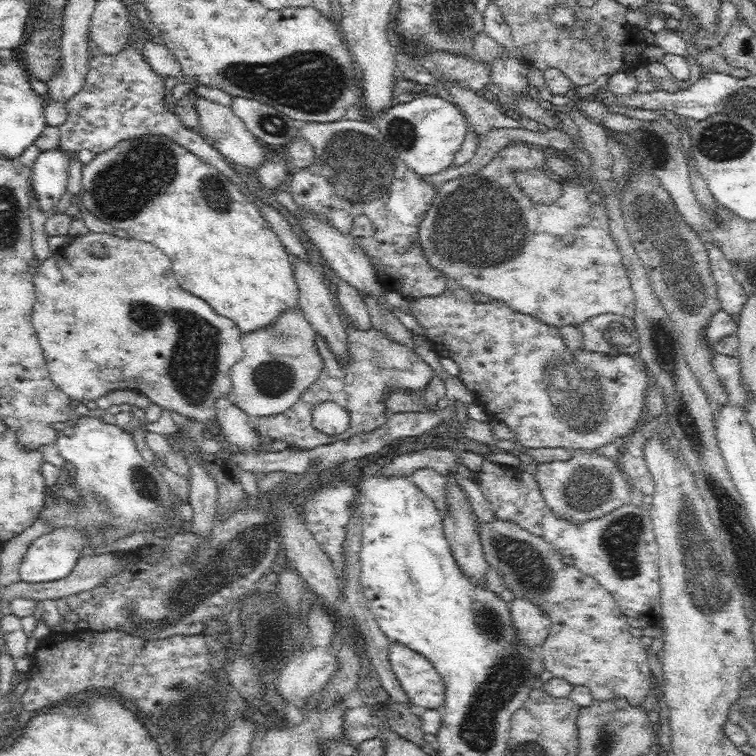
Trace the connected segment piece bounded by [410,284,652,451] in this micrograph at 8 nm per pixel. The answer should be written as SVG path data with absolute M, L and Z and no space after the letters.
M450 284L448 288L438 296L424 296L418 299L410 299L410 313L416 318L417 322L425 329L427 339L432 343L434 351L441 357L452 359L459 366L459 379L464 385L474 393L478 402L491 418L507 424L514 433L513 442L518 442L524 448L565 448L565 450L579 450L588 448L594 450L602 445L612 443L618 436L625 437L633 432L636 422L640 420L642 408L645 406L645 390L651 381L651 377L646 372L646 365L638 363L631 355L609 356L606 354L590 352L585 348L580 351L570 351L565 345L565 341L560 333L560 328L554 325L546 324L538 320L535 316L516 312L504 301L493 299L487 303L478 303L472 297L470 290Z

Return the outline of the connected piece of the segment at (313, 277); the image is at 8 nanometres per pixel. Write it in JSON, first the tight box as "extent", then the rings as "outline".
{"extent":[292,259,348,366],"outline":[[[296,259],[292,263],[294,265],[295,281],[299,288],[297,306],[303,310],[305,319],[310,322],[316,334],[322,335],[328,341],[330,351],[339,360],[338,366],[347,365],[345,364],[345,361],[348,360],[348,355],[346,355],[346,350],[348,350],[346,322],[340,321],[339,310],[335,307],[334,301],[332,301],[333,297],[330,296],[330,292],[326,288],[320,265],[304,261],[304,259]]]}

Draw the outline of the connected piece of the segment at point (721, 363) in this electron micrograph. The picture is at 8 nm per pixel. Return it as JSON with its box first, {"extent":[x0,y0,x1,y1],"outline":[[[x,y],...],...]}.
{"extent":[711,353,751,408],"outline":[[[715,353],[711,363],[728,393],[729,402],[746,408],[751,403],[751,394],[743,383],[739,358]]]}

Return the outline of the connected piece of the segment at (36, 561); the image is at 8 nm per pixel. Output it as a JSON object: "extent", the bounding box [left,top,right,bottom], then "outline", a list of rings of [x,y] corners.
{"extent":[19,527,86,582],"outline":[[[64,527],[54,529],[42,536],[38,536],[28,548],[26,555],[22,558],[19,576],[23,582],[51,582],[69,576],[74,570],[74,566],[80,559],[80,552],[86,548],[86,535],[80,533],[78,529]]]}

